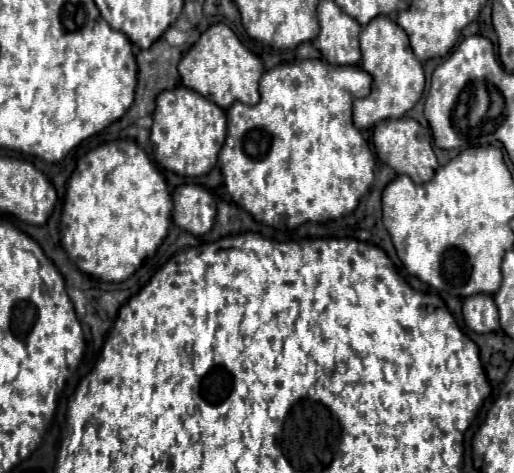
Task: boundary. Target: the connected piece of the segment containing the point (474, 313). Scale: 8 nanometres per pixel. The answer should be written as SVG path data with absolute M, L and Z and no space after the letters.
M472 295L464 299L464 323L474 333L492 333L498 331L498 313L496 303L490 295Z

